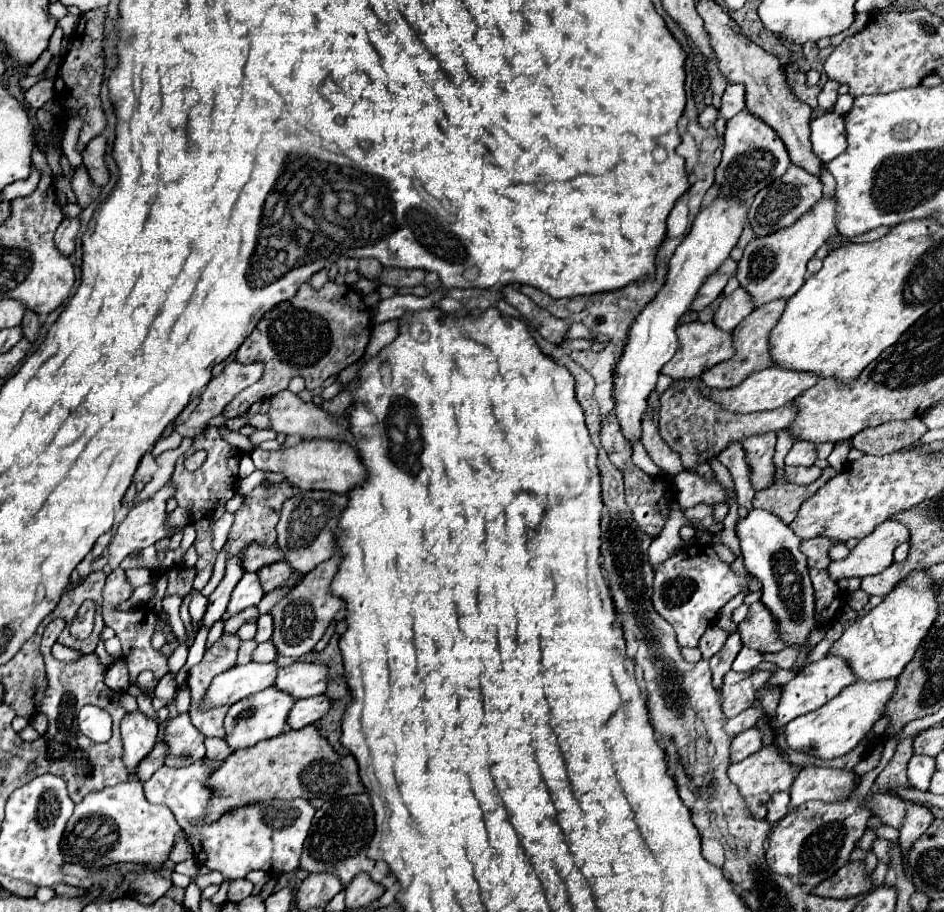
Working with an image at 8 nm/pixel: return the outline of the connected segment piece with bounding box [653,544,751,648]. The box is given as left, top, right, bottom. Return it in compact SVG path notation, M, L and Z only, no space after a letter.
M693 544L681 548L675 556L665 560L655 570L653 580L653 606L675 628L679 646L697 646L709 622L715 620L721 606L735 594L749 588L751 576L737 574L731 564L723 562L709 544Z

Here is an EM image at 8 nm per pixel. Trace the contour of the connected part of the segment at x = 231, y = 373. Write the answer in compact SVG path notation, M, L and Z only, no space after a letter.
M229 362L223 372L213 378L203 394L201 394L201 402L195 408L195 412L189 416L187 422L179 424L175 430L183 436L183 438L195 438L201 436L203 430L207 428L209 420L219 416L223 412L223 408L247 386L255 384L263 374L263 362L251 362L251 364L239 364L239 362Z

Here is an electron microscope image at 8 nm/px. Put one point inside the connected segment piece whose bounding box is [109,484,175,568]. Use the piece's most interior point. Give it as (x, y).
(143, 526)

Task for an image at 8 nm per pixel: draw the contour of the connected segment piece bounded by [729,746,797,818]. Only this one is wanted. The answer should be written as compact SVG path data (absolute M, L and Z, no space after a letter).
M763 746L759 752L747 756L741 762L731 764L731 768L729 768L729 778L733 784L739 786L753 818L763 818L763 808L769 802L771 794L779 792L779 790L789 790L791 782L795 780L795 774L797 774L797 770L793 768L793 764L775 746Z

